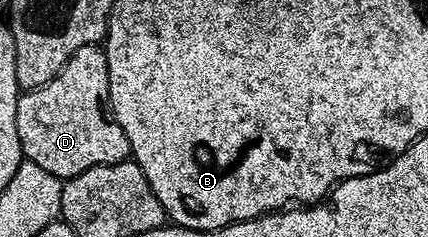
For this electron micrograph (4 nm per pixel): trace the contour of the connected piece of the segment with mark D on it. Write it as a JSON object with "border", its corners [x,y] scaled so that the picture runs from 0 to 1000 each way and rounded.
{"border":[[[238,190],[185,194],[171,236],[105,354],[84,380],[51,384],[40,422],[40,574],[49,591],[49,624],[61,679],[105,709],[105,726],[124,726],[143,759],[178,751],[220,700],[236,692],[273,692],[306,667],[306,612],[292,557],[271,523],[257,468],[255,422],[255,270],[250,219]]]}

